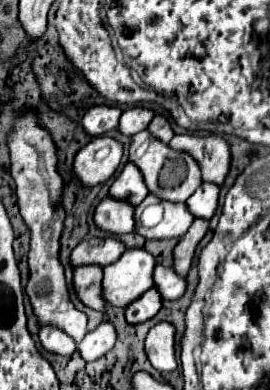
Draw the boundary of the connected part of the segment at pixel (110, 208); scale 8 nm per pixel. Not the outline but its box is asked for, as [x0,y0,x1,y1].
[94,198,134,234]

